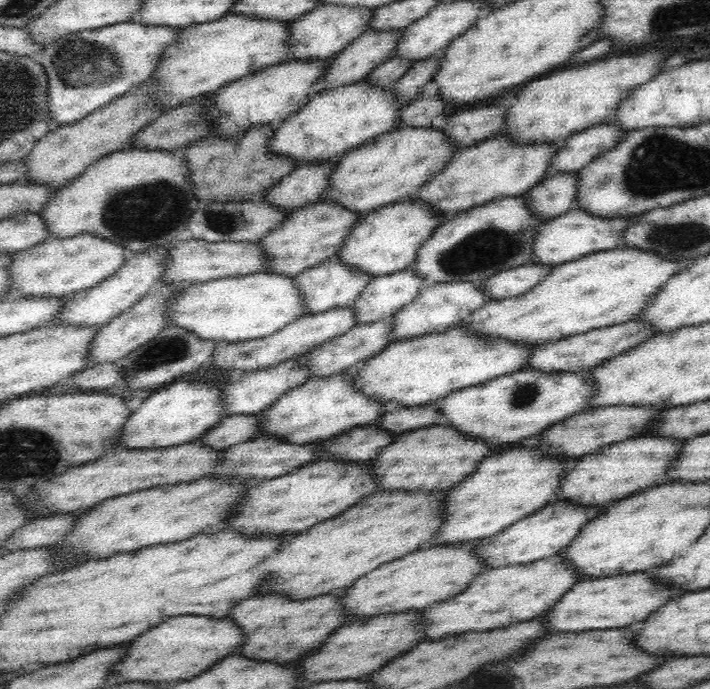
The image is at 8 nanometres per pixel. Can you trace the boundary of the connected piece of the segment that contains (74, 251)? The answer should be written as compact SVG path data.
M86 233L77 234L70 238L48 238L28 250L14 253L14 262L10 264L10 288L8 296L11 298L20 297L66 297L93 286L114 276L121 266L124 266L124 247L106 241L98 235Z

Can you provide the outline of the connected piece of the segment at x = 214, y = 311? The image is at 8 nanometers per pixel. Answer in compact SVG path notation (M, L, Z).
M276 273L247 274L188 285L170 304L171 326L190 330L199 338L218 344L270 337L310 316L294 277Z

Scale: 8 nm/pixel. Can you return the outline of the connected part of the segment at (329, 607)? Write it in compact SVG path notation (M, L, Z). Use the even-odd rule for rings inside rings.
M270 594L262 598L250 598L236 606L236 610L228 616L232 622L238 622L242 630L246 630L246 642L234 650L234 654L256 661L270 661L270 663L286 664L296 662L300 658L307 656L314 650L320 648L336 629L351 622L348 620L348 613L340 604L340 596L324 594L318 598L308 598L308 600L290 600L286 594Z

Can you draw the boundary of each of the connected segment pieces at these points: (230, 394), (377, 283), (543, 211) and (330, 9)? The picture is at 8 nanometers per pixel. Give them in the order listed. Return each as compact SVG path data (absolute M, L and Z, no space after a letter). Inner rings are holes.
M294 357L281 362L276 366L270 366L266 370L257 370L247 373L238 382L226 384L222 388L222 399L224 399L224 416L230 415L258 415L268 410L274 402L290 392L293 388L302 386L309 380L309 368L305 366L302 357Z
M410 268L374 277L348 308L355 312L359 324L390 318L414 302L427 284L428 280Z
M556 171L522 197L534 215L548 220L580 209L576 194L578 194L578 172Z
M318 5L304 16L290 21L289 60L317 61L334 57L367 31L366 26L370 24L374 12L375 9L370 7Z

